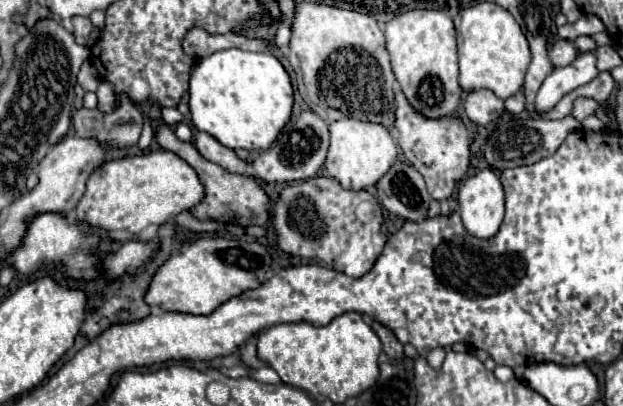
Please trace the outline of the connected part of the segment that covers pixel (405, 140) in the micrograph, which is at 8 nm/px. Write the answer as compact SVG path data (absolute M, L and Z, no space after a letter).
M396 93L396 105L396 129L400 133L400 147L406 159L422 173L428 185L428 193L436 201L448 199L470 165L470 145L464 123L456 117L446 117L444 121L428 121L408 105L402 93Z

